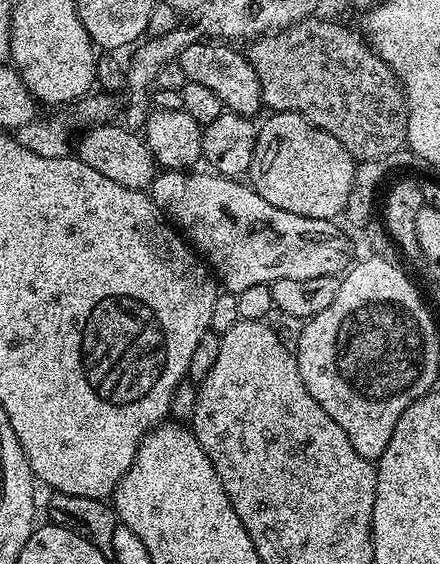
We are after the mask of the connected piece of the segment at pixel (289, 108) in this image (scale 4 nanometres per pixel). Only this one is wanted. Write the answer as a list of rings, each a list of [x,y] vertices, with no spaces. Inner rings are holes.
[[[313,16],[279,34],[255,39],[246,57],[258,76],[261,103],[269,111],[297,114],[330,132],[357,162],[391,159],[408,141],[404,87],[367,41],[356,34]]]

